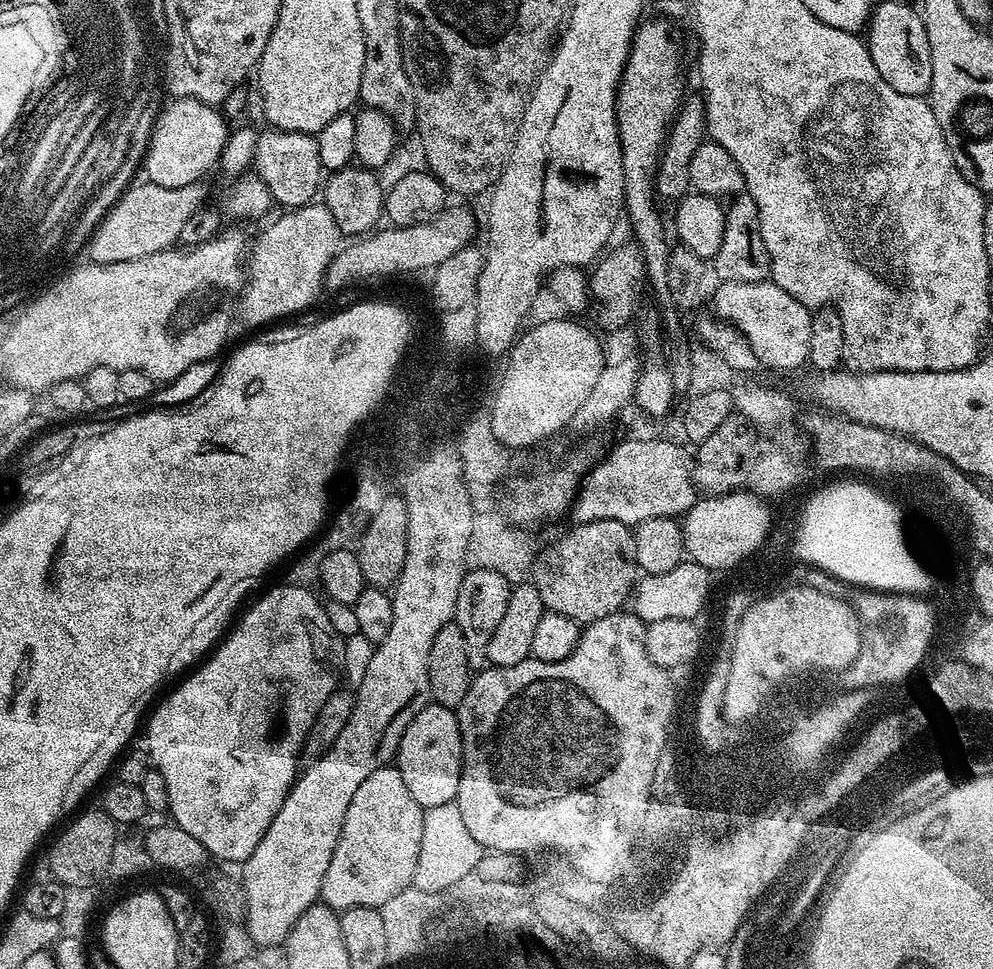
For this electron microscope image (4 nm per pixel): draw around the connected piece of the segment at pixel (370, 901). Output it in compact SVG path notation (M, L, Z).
M385 766L374 770L362 786L354 793L354 802L350 802L350 810L346 810L346 818L342 822L342 834L334 846L334 854L330 858L330 866L326 866L326 874L322 878L319 899L333 910L346 908L378 908L383 906L396 894L413 887L414 870L418 866L418 858L424 841L425 809L414 802L414 794L406 788L399 768Z

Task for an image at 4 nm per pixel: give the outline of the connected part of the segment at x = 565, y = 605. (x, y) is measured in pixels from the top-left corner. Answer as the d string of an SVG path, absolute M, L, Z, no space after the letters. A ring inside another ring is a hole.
M591 520L585 524L572 526L565 536L560 536L549 548L544 548L531 561L530 582L542 594L542 602L548 612L557 612L575 620L581 626L593 624L625 607L624 599L629 599L634 588L632 575L638 569L633 563L632 532L629 525L617 520Z

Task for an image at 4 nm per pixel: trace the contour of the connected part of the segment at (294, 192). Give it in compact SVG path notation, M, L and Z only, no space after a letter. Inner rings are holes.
M267 131L256 137L253 169L277 205L288 210L304 207L315 199L322 180L316 137L307 132Z

